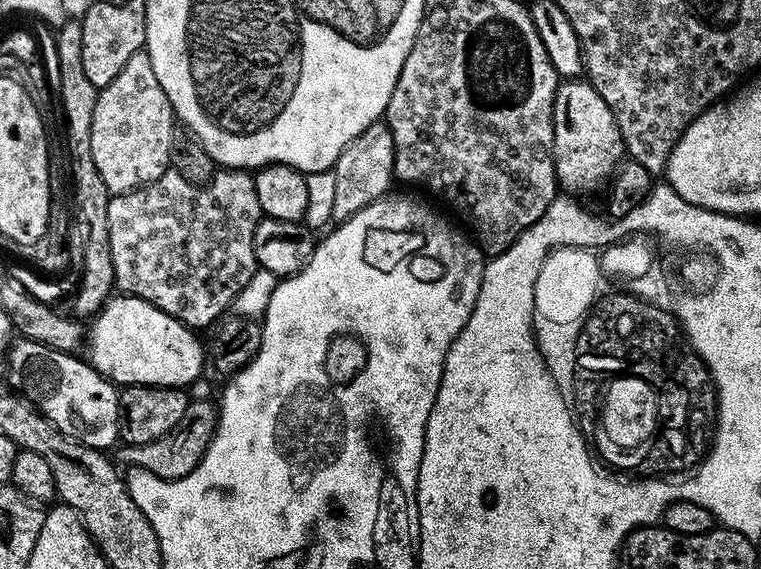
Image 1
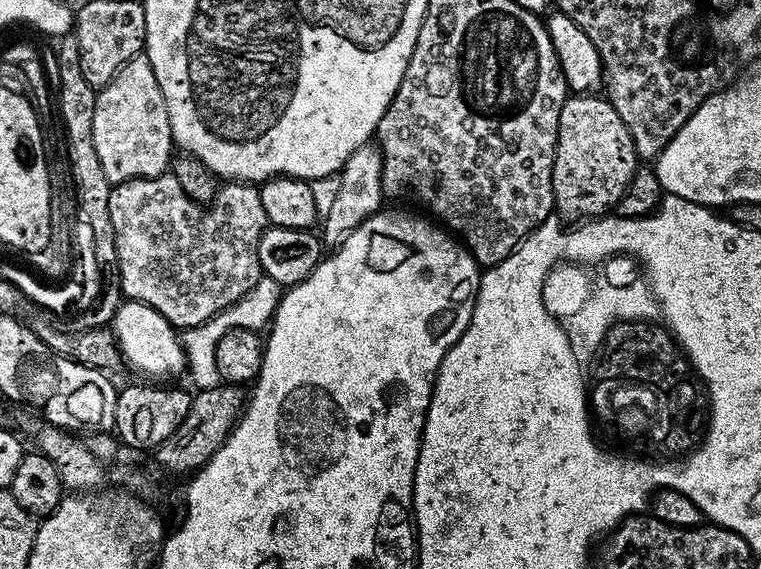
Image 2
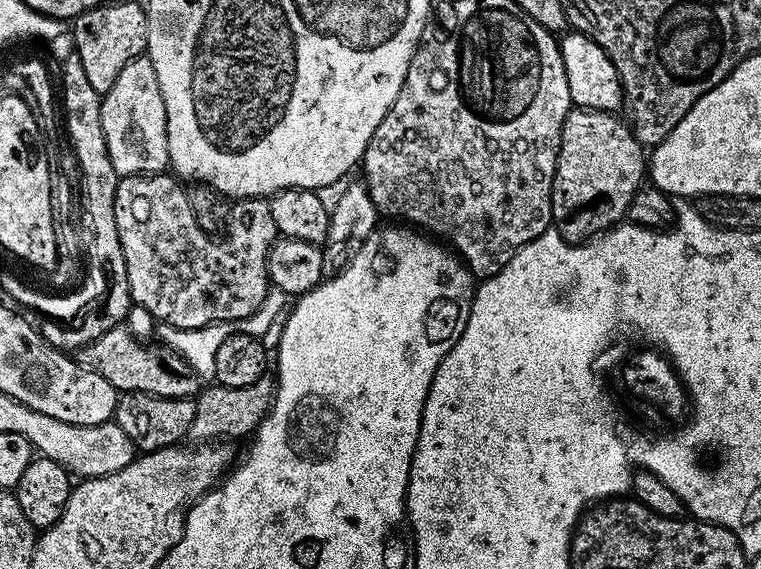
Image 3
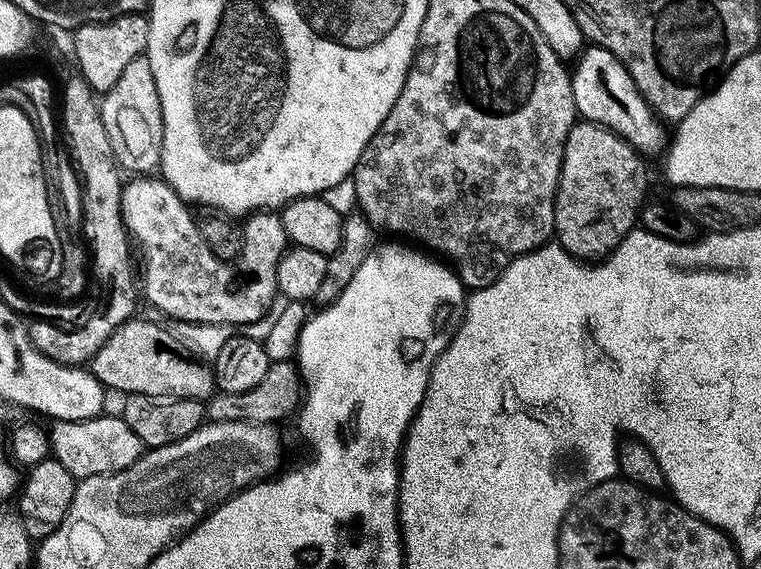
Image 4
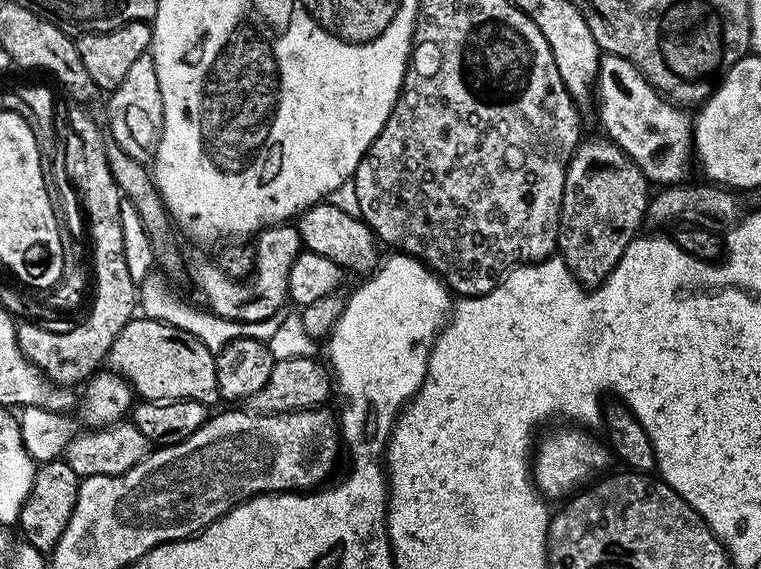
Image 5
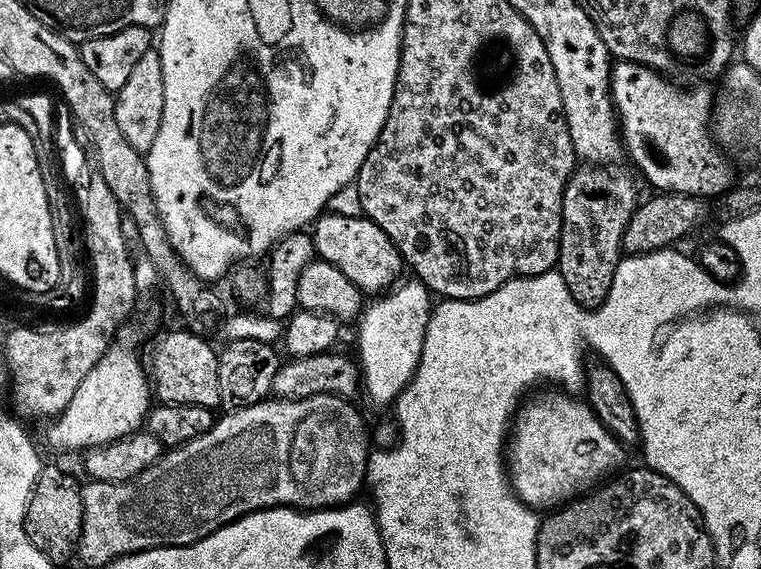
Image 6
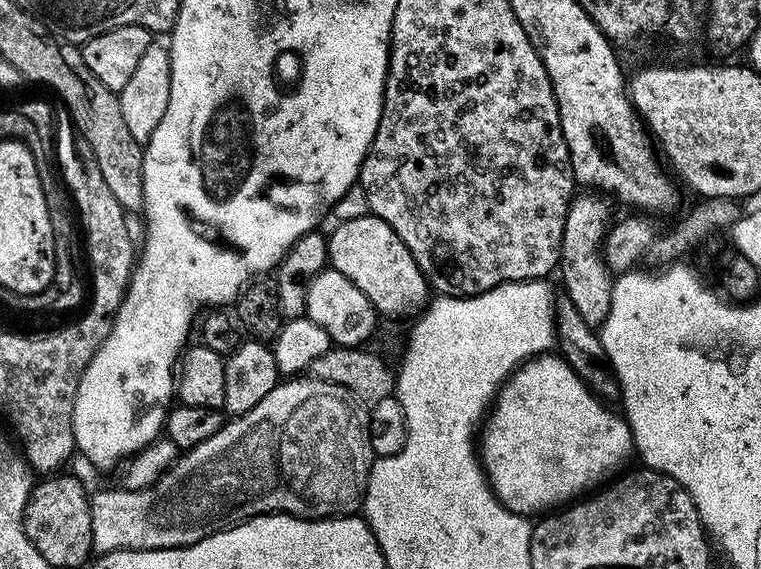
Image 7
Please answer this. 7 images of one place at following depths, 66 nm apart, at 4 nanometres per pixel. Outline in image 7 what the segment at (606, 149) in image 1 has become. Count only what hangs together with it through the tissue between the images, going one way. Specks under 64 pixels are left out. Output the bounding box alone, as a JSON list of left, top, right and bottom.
[558,195,614,330]

